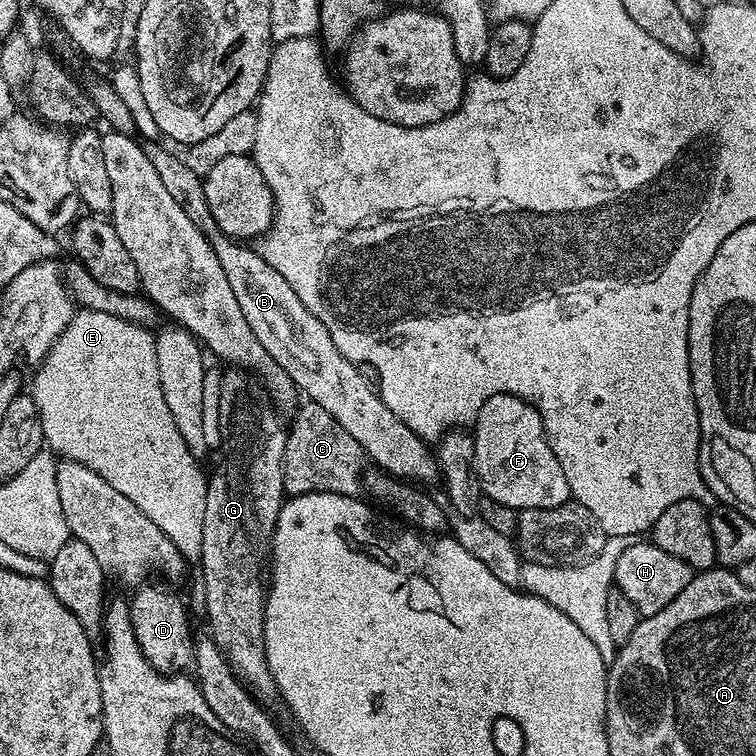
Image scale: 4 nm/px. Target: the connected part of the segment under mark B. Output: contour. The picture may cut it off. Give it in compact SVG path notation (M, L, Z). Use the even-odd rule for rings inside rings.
M145 139L142 146L143 154L153 163L154 170L158 172L158 178L166 190L173 195L190 222L193 222L198 232L209 242L255 338L274 358L274 362L290 375L301 393L308 400L318 402L330 413L358 442L365 455L379 465L377 467L383 473L398 480L418 484L434 479L437 481L440 473L435 453L429 451L429 445L397 418L396 412L384 402L373 383L371 386L357 369L359 367L341 354L335 335L318 319L315 312L305 306L297 291L290 286L290 282L287 282L274 266L270 266L260 256L259 251L241 246L226 235L214 221L209 212L209 203L206 202L203 179L190 169L185 159L179 159L172 151L165 150L160 143Z

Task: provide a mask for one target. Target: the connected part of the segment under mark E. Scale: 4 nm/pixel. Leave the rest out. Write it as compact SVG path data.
M98 310L77 311L73 315L70 326L66 326L63 334L56 339L56 345L48 351L48 355L37 367L41 368L37 370L36 377L32 380L30 395L32 401L38 406L38 414L42 418L45 445L63 459L78 462L82 466L94 470L94 474L102 474L102 478L106 478L106 482L110 482L110 486L114 486L114 490L118 490L118 494L126 494L126 498L130 498L130 502L134 502L134 506L138 506L138 510L142 510L142 514L146 514L146 518L150 518L150 522L154 522L154 526L158 526L158 530L162 530L162 534L166 534L166 538L170 538L170 542L174 542L178 546L185 561L196 562L199 561L202 554L202 522L206 518L206 490L209 477L206 472L204 476L203 470L199 468L198 459L190 454L186 442L178 432L174 414L166 406L162 382L159 380L158 354L155 353L156 336L148 331L149 329L145 325L131 324L130 321L118 318L114 314L102 314Z

